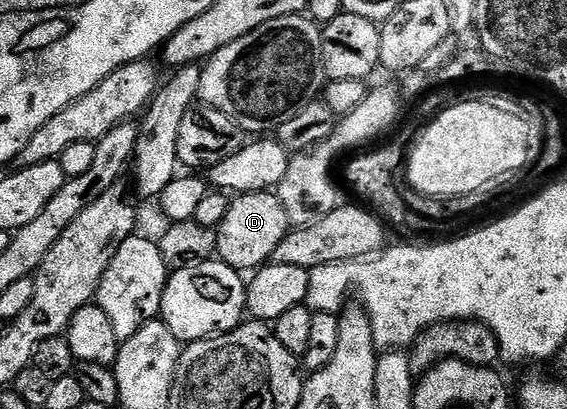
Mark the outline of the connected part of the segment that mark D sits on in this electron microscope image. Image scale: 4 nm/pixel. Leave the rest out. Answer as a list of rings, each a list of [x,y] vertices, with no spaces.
[[[277,192],[239,193],[231,200],[228,215],[224,215],[216,230],[217,260],[239,271],[257,271],[273,258],[276,247],[280,247],[291,228],[284,203],[280,203]]]

